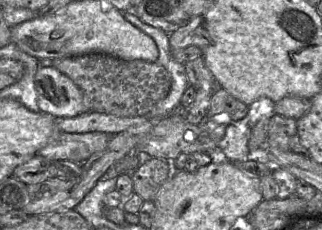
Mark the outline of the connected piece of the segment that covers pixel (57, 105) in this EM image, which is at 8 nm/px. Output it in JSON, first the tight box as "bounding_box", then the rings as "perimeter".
{"bounding_box":[35,66,89,117],"perimeter":[[[41,66],[35,74],[37,104],[42,113],[72,117],[89,112],[80,89],[52,66]]]}

